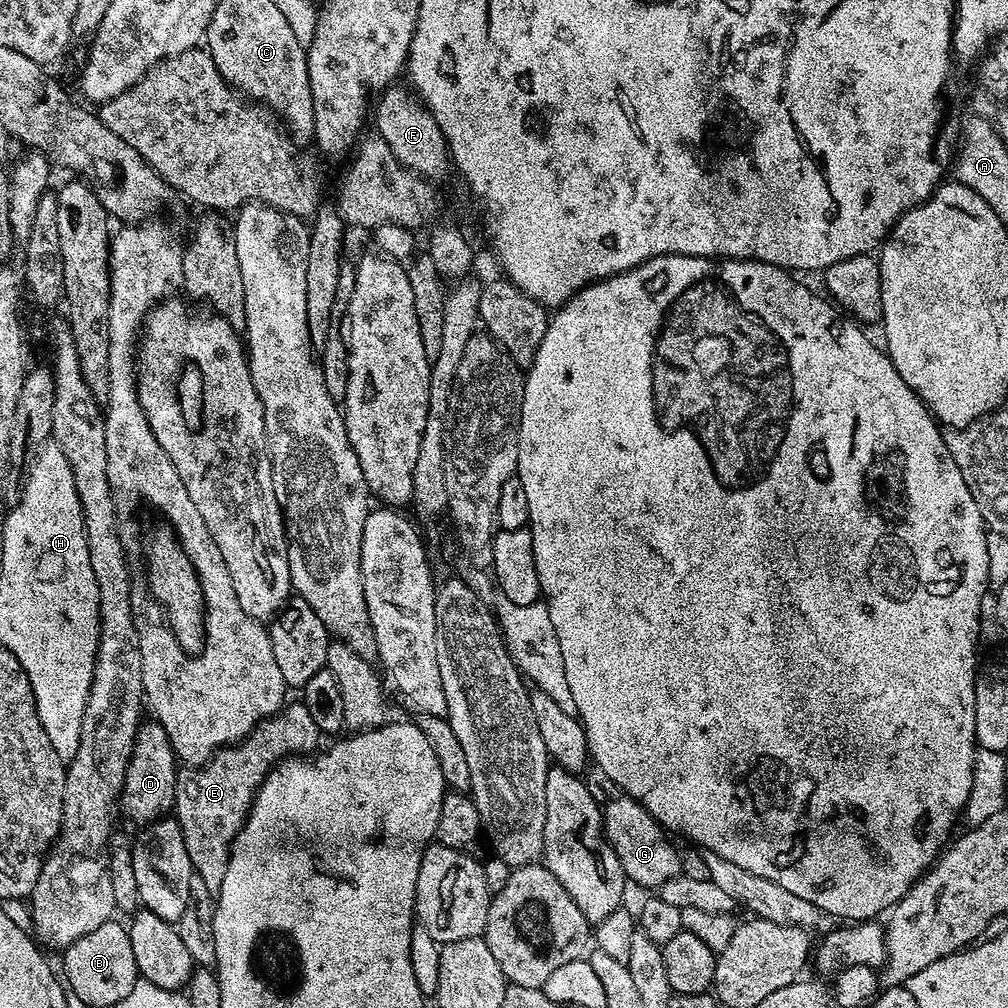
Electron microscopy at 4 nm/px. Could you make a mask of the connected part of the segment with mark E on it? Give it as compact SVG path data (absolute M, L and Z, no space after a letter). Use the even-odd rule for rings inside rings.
M303 702L285 703L275 716L261 720L254 731L238 744L225 746L206 764L201 764L188 777L176 781L176 803L174 805L174 819L180 824L182 838L186 842L186 854L190 854L190 862L195 875L206 882L206 890L213 894L219 893L222 878L226 874L228 853L232 851L232 839L240 832L240 827L248 818L252 802L268 773L280 763L289 758L304 758L315 753L321 747L322 733L314 724L307 706Z

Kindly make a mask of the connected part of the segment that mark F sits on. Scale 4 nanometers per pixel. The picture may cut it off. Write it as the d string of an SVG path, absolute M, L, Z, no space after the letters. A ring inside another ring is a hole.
M389 86L379 93L380 101L374 104L375 131L389 143L390 150L397 156L403 167L427 181L438 182L450 172L450 153L442 130L427 108L407 87Z

